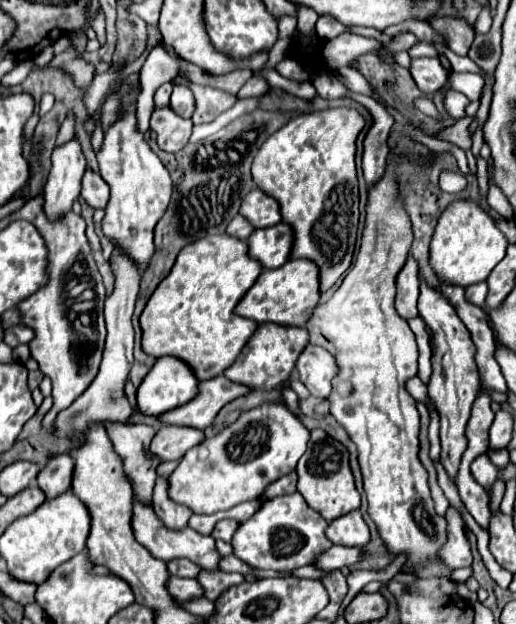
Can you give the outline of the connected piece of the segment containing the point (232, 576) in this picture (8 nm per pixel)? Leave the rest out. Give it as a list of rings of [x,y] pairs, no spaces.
[[[201,570],[196,579],[204,589],[204,596],[215,601],[220,594],[232,585],[238,585],[245,579],[237,572],[220,572]]]

